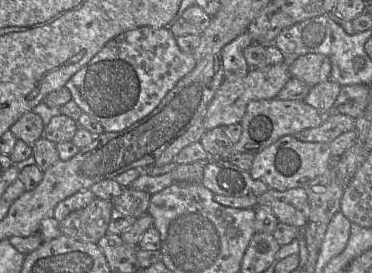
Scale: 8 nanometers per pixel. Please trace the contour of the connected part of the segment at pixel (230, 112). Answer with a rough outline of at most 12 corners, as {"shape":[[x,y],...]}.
{"shape":[[288,62],[225,78],[204,117],[206,131],[240,124],[250,102],[276,98]]}

